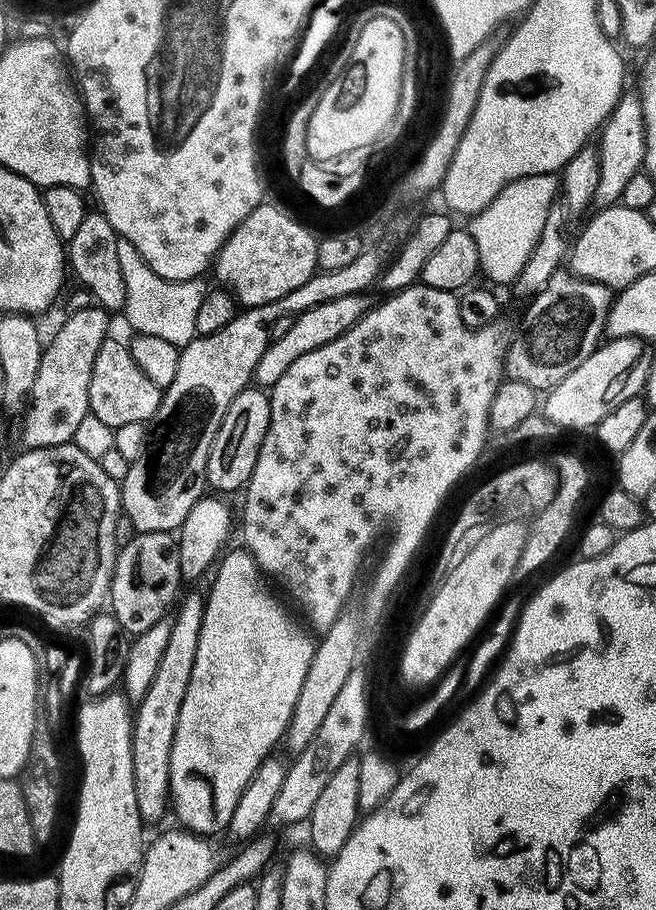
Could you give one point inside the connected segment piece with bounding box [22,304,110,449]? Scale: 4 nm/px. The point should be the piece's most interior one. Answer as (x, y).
(59, 400)

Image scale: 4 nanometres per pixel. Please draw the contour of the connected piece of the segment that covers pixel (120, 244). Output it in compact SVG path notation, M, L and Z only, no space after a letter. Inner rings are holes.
M122 239L116 241L118 270L122 274L122 282L126 290L122 316L128 319L133 333L154 338L166 338L166 342L183 346L196 339L196 323L198 322L198 306L202 306L206 295L204 280L167 280L154 270L130 246L130 242Z

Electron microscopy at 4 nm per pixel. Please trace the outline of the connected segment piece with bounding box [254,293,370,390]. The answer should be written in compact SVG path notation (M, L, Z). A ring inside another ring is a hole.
M361 293L346 294L345 297L333 298L304 312L295 313L293 320L296 321L292 325L289 323L284 331L269 343L262 358L258 358L255 383L265 390L271 389L272 385L278 382L278 378L282 378L286 370L290 370L292 363L302 358L302 354L310 354L310 350L318 350L318 346L326 346L326 342L334 342L334 338L350 330L350 326L357 324L367 314L370 307L367 298L367 295Z

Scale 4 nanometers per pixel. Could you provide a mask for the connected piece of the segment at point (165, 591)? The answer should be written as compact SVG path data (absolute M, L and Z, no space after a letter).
M151 539L140 540L128 540L125 544L123 541L122 547L116 553L116 565L112 571L110 605L112 604L112 612L116 615L113 617L115 623L128 634L144 632L148 627L154 626L159 619L167 617L181 591L179 559L152 560L152 544L148 541Z

